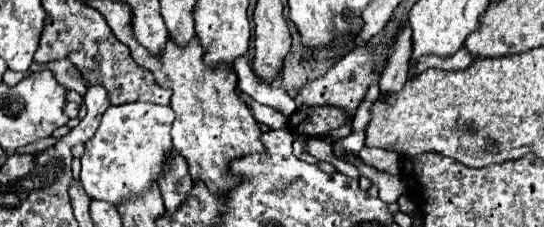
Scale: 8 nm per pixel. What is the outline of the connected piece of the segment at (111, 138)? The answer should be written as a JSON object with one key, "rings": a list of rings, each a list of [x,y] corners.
{"rings":[[[130,102],[110,106],[96,134],[86,142],[82,156],[80,182],[86,194],[94,200],[104,200],[118,206],[124,198],[140,198],[164,176],[166,164],[172,160],[172,130],[174,114],[170,106]]]}

